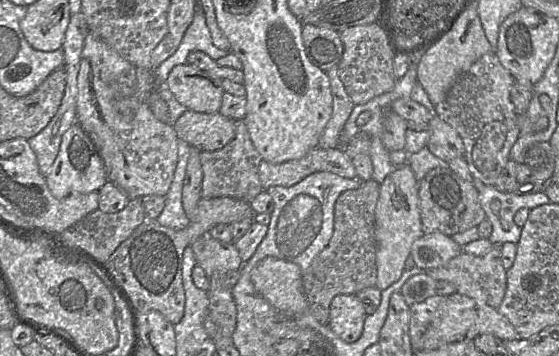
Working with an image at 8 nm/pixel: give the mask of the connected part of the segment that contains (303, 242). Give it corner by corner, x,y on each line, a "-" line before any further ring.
321,171
306,176
297,184
266,189
274,201
274,209
268,231
254,255
244,262
242,269
252,270
266,257
275,257
297,264
305,271
313,259
328,245
334,232
334,208
337,198
345,191
357,189
363,184
360,178
345,178

